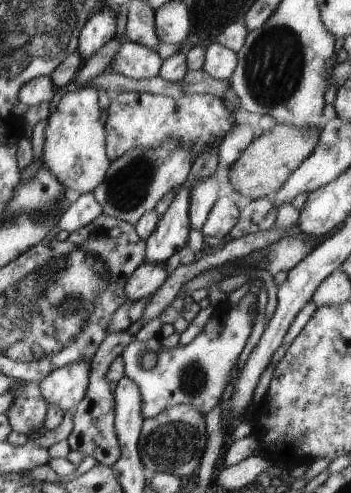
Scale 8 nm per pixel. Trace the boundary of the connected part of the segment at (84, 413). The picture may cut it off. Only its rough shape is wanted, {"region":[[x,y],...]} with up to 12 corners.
{"region":[[111,332],[90,359],[89,383],[72,415],[70,450],[112,466],[114,428],[109,364],[133,341]]}

